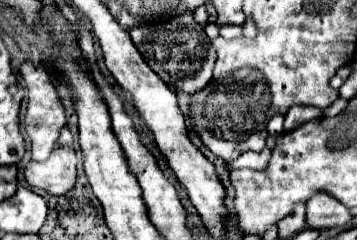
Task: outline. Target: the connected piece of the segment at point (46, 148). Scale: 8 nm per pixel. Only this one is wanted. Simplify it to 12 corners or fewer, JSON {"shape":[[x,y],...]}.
{"shape":[[23,63],[31,159],[45,161],[65,109],[45,67]]}

